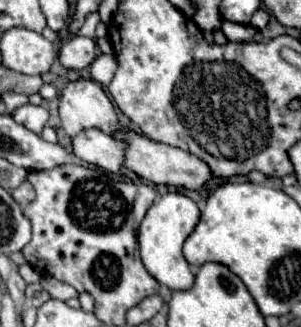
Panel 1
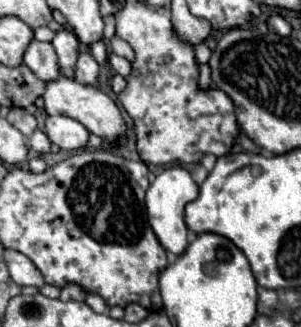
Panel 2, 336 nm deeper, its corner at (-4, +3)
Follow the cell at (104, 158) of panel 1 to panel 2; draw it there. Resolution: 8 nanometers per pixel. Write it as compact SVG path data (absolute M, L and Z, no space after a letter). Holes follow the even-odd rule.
M49 116L45 124L47 124L49 140L53 144L57 144L59 148L63 148L67 152L87 148L91 134L81 122L69 118L69 116Z

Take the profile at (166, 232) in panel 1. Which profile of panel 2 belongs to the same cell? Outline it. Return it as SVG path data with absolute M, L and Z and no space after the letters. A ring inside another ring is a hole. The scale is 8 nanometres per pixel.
M171 166L171 168L165 168L157 178L155 182L149 186L147 190L147 218L149 218L149 224L159 240L159 244L167 250L167 252L173 252L175 256L181 256L181 252L185 252L185 248L189 246L189 230L185 226L185 220L183 220L183 210L185 210L185 204L193 202L195 198L199 196L199 188L197 184L193 182L191 174L181 168L181 166Z

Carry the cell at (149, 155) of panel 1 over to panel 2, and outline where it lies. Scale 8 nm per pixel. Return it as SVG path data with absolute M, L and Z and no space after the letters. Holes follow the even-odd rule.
M61 76L57 80L47 82L47 90L45 90L43 100L45 100L45 110L47 110L49 116L57 116L57 114L69 116L69 118L81 122L95 136L107 138L111 142L119 142L127 136L127 124L123 120L121 110L117 108L117 104L103 90L99 90L95 86L77 84L71 78Z

